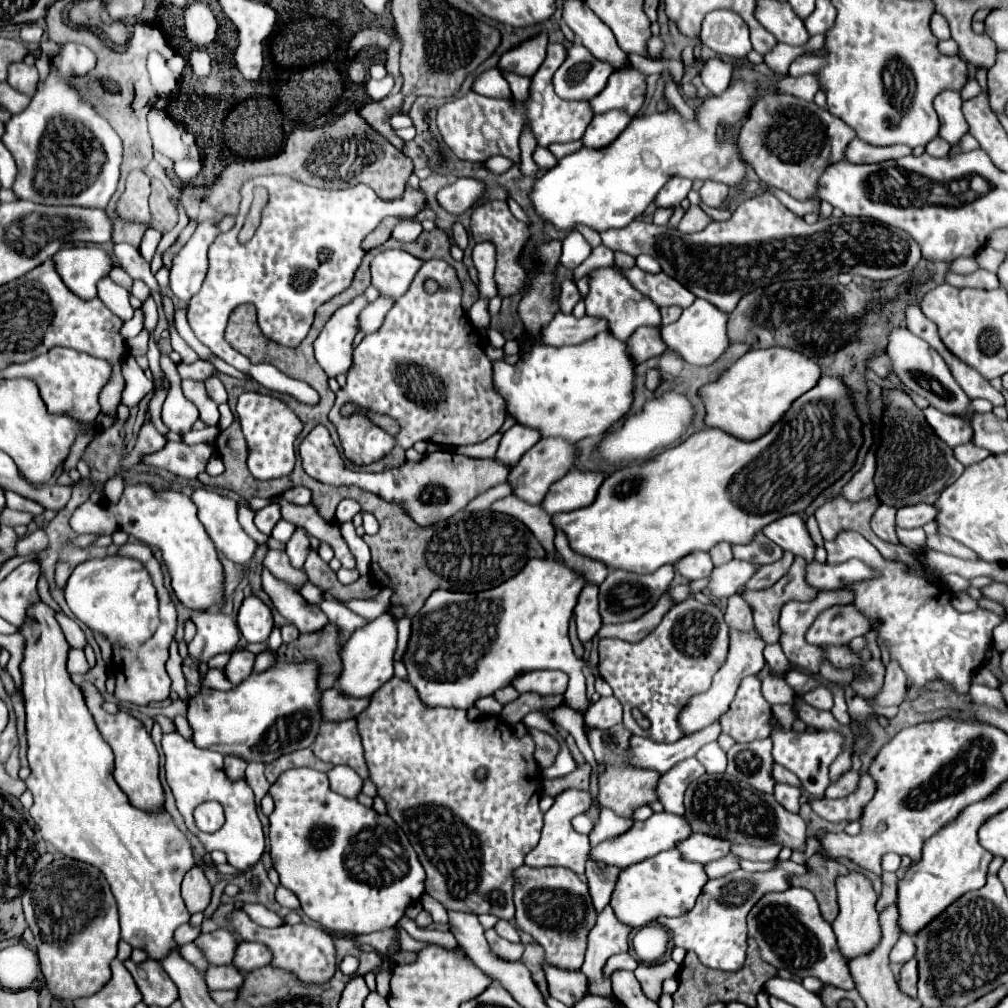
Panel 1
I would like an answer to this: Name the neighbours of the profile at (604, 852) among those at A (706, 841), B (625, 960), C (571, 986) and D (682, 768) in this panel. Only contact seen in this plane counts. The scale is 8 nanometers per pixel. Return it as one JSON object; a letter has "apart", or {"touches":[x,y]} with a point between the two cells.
{"A":{"touches":[683,840]},"B":"apart","C":"apart","D":{"touches":[673,813]}}

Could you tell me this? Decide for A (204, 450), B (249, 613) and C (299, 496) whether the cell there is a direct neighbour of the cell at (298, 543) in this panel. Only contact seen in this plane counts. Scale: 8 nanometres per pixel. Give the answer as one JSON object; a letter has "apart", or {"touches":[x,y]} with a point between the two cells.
{"A":"apart","B":"apart","C":"apart"}

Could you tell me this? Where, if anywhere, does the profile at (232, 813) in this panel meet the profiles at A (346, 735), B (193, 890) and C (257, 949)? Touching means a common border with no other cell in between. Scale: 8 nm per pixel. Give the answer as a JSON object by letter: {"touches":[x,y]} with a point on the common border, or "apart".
{"A":"apart","B":"apart","C":"apart"}

